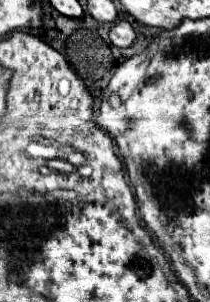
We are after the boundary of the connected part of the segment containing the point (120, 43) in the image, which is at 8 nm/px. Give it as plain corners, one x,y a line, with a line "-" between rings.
126,19
114,21
114,25
110,29
110,41
112,41
112,45
124,49
124,47
130,47
134,43
134,39
136,39
136,33
134,33
132,25

